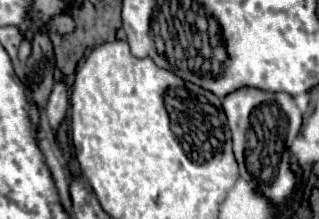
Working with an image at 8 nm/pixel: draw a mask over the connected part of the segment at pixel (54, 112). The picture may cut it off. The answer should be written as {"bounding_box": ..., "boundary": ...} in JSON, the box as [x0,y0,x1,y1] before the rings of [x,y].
{"bounding_box":[45,82,69,130],"boundary":[[[55,82],[53,90],[51,90],[51,96],[47,100],[47,106],[45,106],[45,116],[47,116],[47,122],[53,130],[59,128],[61,120],[65,118],[65,112],[67,112],[67,104],[69,104],[69,94],[67,94],[67,86],[65,82]]]}

